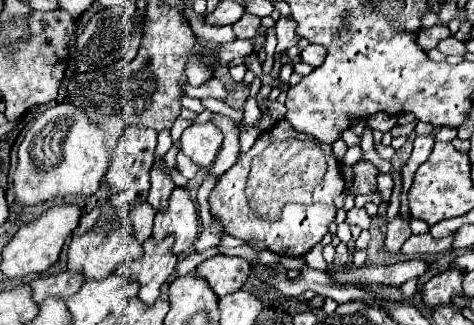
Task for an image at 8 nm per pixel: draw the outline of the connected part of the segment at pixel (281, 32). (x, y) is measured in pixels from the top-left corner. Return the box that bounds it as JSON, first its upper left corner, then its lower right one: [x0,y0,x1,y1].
[276,17,300,53]

